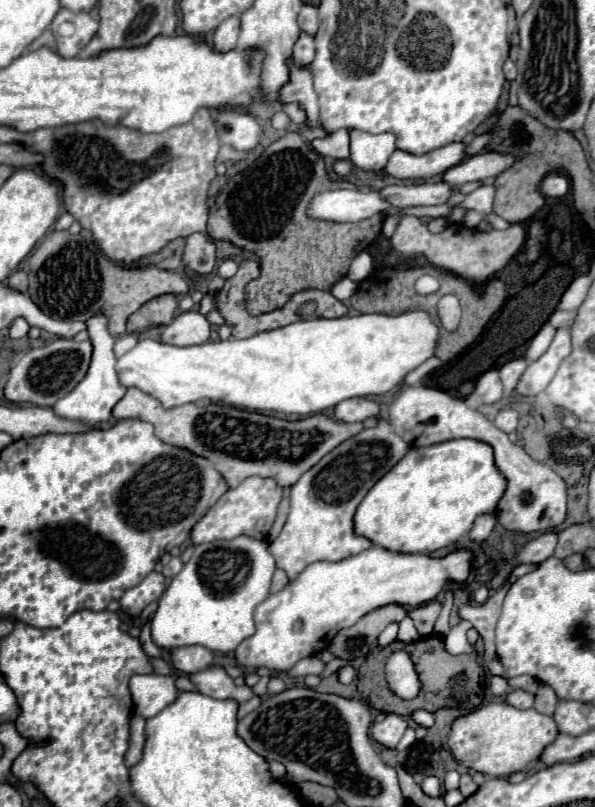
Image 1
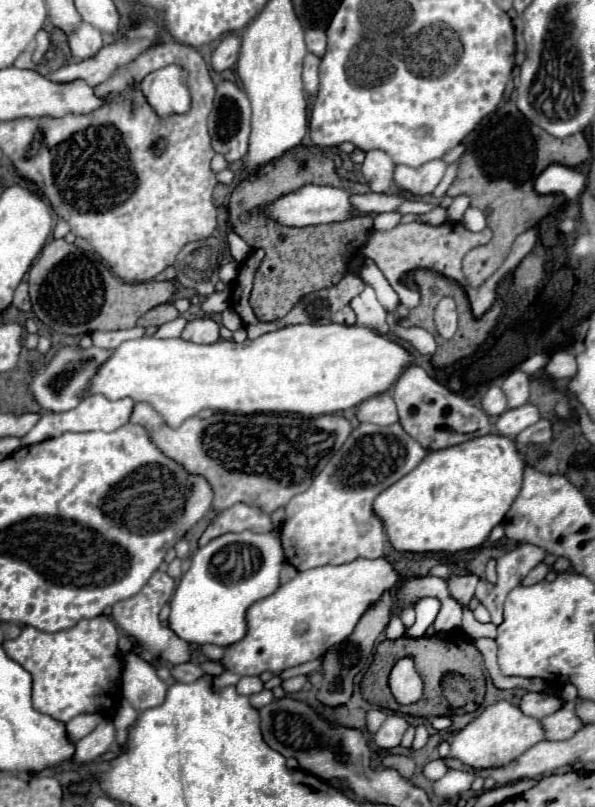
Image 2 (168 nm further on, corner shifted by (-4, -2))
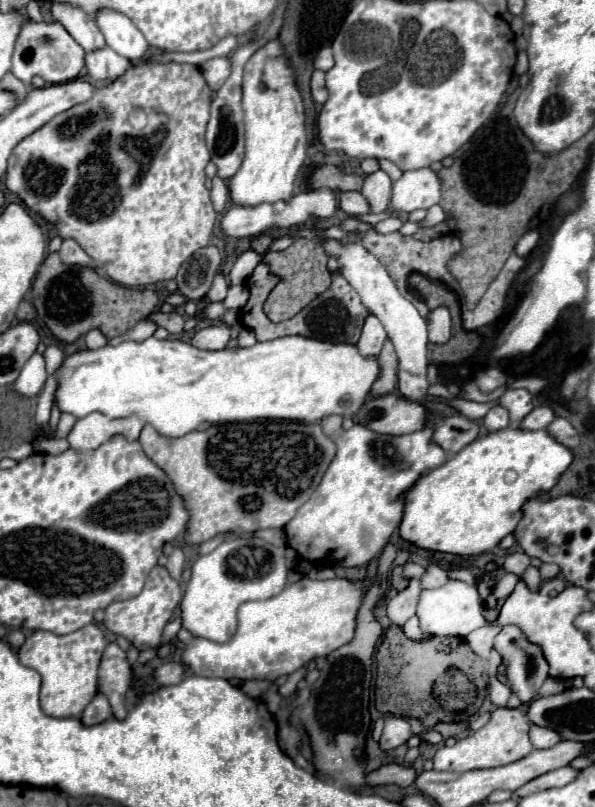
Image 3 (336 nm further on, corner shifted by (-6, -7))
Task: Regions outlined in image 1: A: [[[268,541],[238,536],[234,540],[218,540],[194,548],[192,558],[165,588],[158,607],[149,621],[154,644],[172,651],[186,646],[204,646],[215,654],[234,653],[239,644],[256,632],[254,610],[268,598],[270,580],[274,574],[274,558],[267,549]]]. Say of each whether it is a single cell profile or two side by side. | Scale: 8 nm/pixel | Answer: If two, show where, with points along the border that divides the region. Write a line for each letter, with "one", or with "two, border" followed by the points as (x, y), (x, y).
A: one

